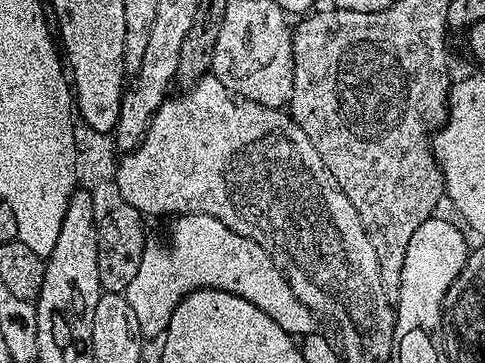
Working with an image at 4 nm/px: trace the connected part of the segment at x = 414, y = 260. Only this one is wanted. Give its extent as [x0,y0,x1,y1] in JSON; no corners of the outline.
[394,234,459,332]

